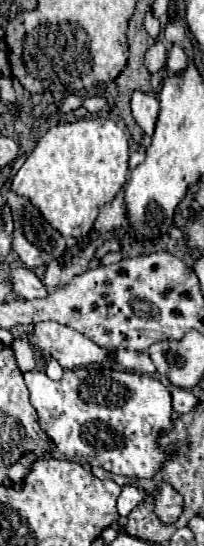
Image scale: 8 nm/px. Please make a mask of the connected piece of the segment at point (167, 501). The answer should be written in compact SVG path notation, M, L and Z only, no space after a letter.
M166 481L156 491L156 515L166 524L174 523L183 511L183 498Z

